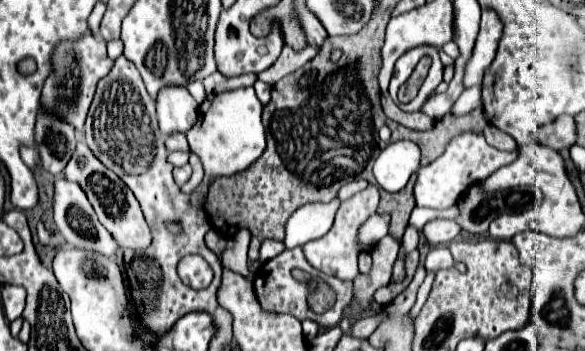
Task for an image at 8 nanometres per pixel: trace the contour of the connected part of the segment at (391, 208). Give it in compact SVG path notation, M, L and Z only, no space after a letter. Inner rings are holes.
M409 186L409 190L401 190L401 194L383 192L377 212L391 216L391 232L389 234L401 238L407 228L407 220L409 220L409 214L413 208L415 208L415 204L413 204L413 194L411 194L411 186Z

